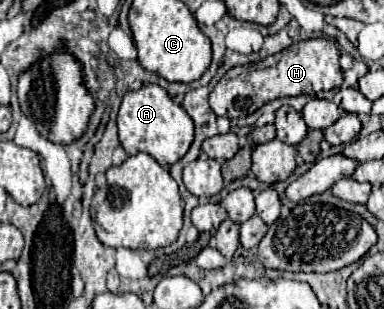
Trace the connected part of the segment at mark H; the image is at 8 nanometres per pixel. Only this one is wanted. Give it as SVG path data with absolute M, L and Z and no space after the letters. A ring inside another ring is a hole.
M306 39L290 45L288 49L270 55L258 63L238 65L230 69L210 93L210 107L218 117L246 117L254 113L264 103L278 97L294 95L316 95L320 91L330 91L340 87L344 77L340 69L340 51L332 39Z

